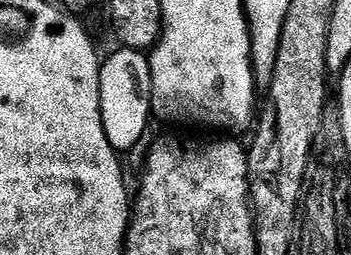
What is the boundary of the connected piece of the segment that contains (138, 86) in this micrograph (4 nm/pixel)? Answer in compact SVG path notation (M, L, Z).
M118 48L118 53L113 53L109 58L101 61L101 74L99 75L99 99L101 100L101 118L103 119L103 131L107 131L107 139L111 143L111 147L118 151L124 149L133 149L141 141L141 136L145 133L145 128L149 125L149 117L153 113L153 84L151 83L151 71L149 70L148 56L140 49Z

